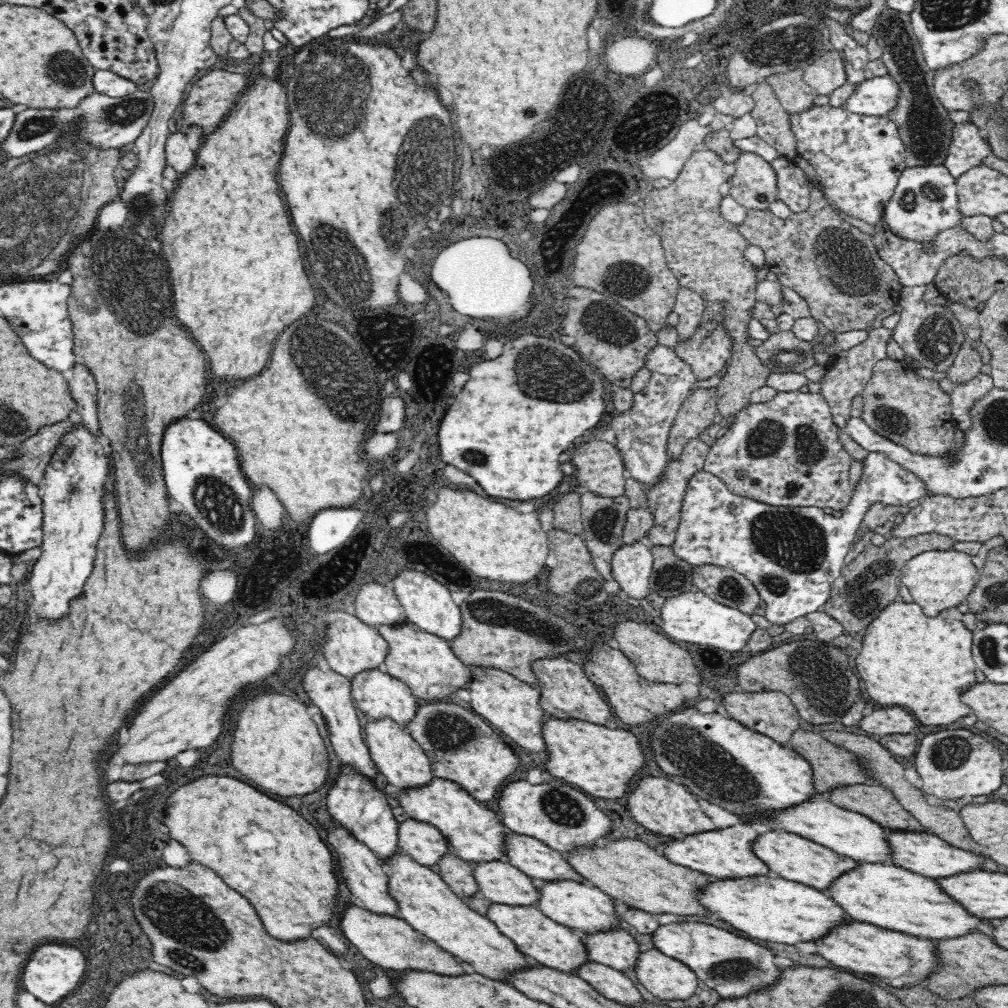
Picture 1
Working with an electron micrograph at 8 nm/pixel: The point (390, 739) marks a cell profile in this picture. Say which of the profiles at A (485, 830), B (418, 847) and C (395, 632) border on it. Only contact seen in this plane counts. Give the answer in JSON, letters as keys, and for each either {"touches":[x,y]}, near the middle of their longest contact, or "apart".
{"A":{"touches":[419,787]},"B":"apart","C":"apart"}

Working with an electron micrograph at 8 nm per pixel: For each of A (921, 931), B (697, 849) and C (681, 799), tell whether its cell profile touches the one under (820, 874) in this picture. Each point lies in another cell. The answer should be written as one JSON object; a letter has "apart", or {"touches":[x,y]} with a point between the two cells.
{"A":{"touches":[843,875]},"B":{"touches":[758,855]},"C":"apart"}

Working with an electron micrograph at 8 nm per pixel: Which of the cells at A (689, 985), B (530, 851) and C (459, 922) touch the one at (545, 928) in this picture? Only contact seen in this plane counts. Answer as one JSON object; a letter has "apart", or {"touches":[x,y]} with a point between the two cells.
{"A":"apart","B":"apart","C":{"touches":[511,939]}}

